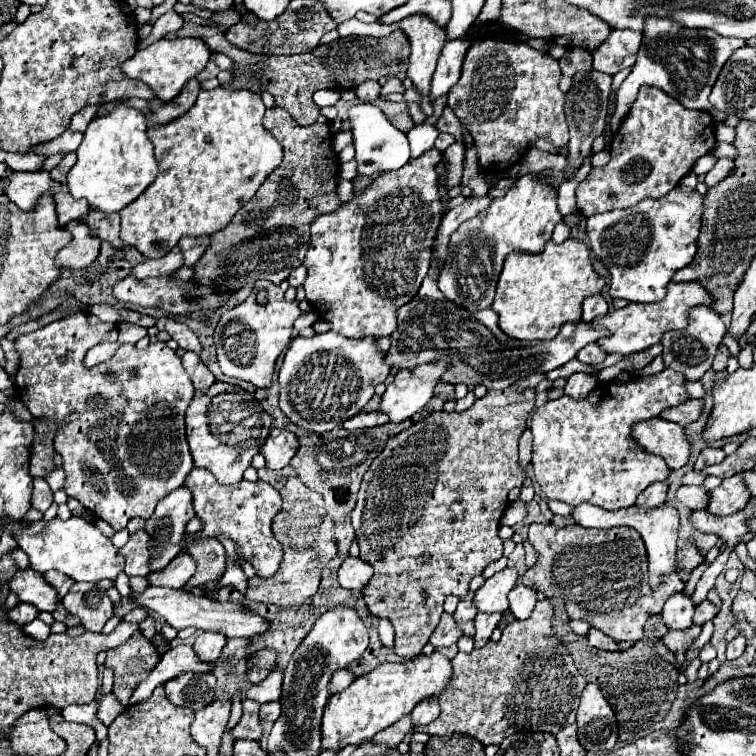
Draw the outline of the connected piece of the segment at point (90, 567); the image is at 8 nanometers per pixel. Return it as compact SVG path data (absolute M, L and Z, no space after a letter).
M73 516L73 518L69 518L67 522L65 522L65 520L59 520L59 518L55 518L55 520L51 520L51 522L39 520L39 522L29 524L29 526L25 526L23 522L5 522L3 530L13 530L13 532L15 532L15 538L17 538L17 542L19 542L19 548L21 548L21 550L29 556L29 560L31 560L31 568L37 570L37 572L41 572L41 574L45 574L47 570L59 570L59 572L67 574L69 578L73 578L73 580L77 580L77 582L81 582L81 580L83 580L83 582L99 582L99 580L103 580L103 578L115 580L115 578L123 572L123 566L125 566L125 558L117 552L117 548L113 546L111 538L105 536L105 534L103 534L95 524L91 524L87 518L77 518L77 516Z

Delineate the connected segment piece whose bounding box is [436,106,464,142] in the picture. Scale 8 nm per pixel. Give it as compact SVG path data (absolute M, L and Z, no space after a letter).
M448 106L444 108L436 126L440 133L450 133L457 141L464 142L462 124Z

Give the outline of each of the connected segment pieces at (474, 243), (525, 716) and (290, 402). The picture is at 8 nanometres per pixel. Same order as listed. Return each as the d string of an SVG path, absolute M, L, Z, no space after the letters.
M521 176L503 198L495 198L487 210L465 220L451 236L449 256L437 280L439 290L449 302L465 310L491 308L505 256L517 250L541 252L561 218L557 210L557 188L543 176Z
M551 600L537 602L533 614L527 620L513 620L505 626L503 636L499 642L487 642L483 648L475 648L471 654L457 652L457 656L451 660L453 666L453 680L449 688L441 694L441 714L437 720L433 720L427 728L427 734L435 736L447 736L453 732L469 734L489 744L501 744L503 738L517 734L517 732L549 732L557 734L565 726L575 722L575 710L579 706L581 692L587 686L587 680L579 674L577 666L573 664L573 658L565 650L563 642L557 638L553 630L553 604Z
M337 332L315 334L311 338L297 336L283 360L279 370L279 406L283 414L297 426L311 432L327 432L341 426L347 418L353 418L363 410L363 406L373 398L375 386L385 382L391 366L385 362L385 352L381 352L375 344L375 338L345 338Z

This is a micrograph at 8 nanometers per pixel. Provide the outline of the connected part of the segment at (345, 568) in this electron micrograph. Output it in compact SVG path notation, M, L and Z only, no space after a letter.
M347 556L347 560L339 568L339 584L343 588L363 590L367 586L367 582L371 580L371 576L373 576L371 564L363 562L361 558Z

